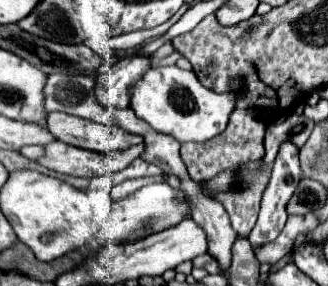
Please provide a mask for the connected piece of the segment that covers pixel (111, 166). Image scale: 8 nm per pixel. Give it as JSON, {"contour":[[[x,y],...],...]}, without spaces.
{"contour":[[[53,141],[45,145],[45,157],[37,159],[37,163],[47,169],[75,175],[75,177],[93,177],[93,175],[109,175],[125,169],[135,159],[141,157],[145,145],[135,145],[133,149],[125,149],[125,153],[89,153],[87,149],[69,147],[61,141]]]}

